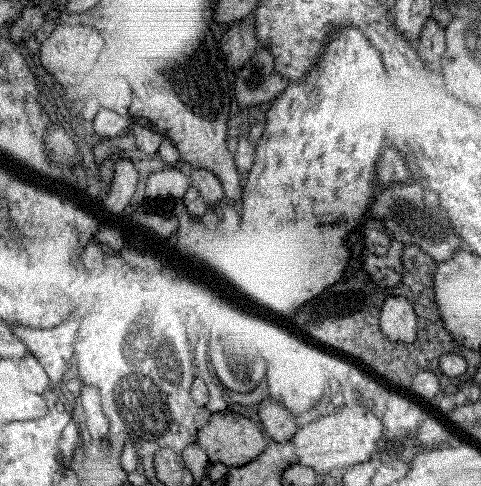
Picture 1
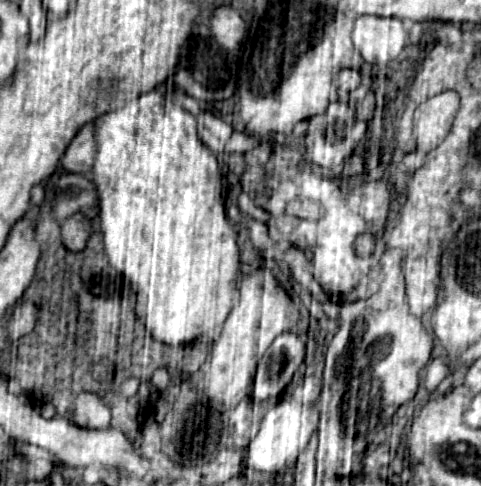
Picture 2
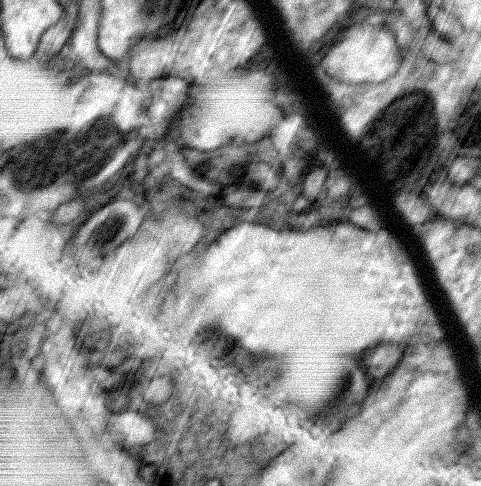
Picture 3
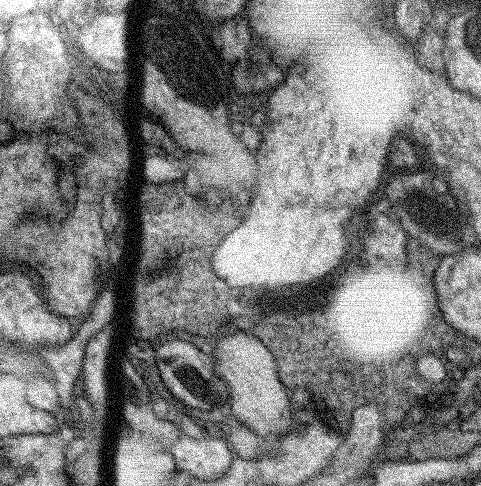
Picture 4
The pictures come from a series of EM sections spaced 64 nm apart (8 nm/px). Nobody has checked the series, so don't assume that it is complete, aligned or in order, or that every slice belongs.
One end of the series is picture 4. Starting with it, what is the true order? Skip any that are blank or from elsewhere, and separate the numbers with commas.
4, 1, 3, 2

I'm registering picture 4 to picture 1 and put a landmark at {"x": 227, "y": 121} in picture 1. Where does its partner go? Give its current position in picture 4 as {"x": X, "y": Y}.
{"x": 226, "y": 108}

